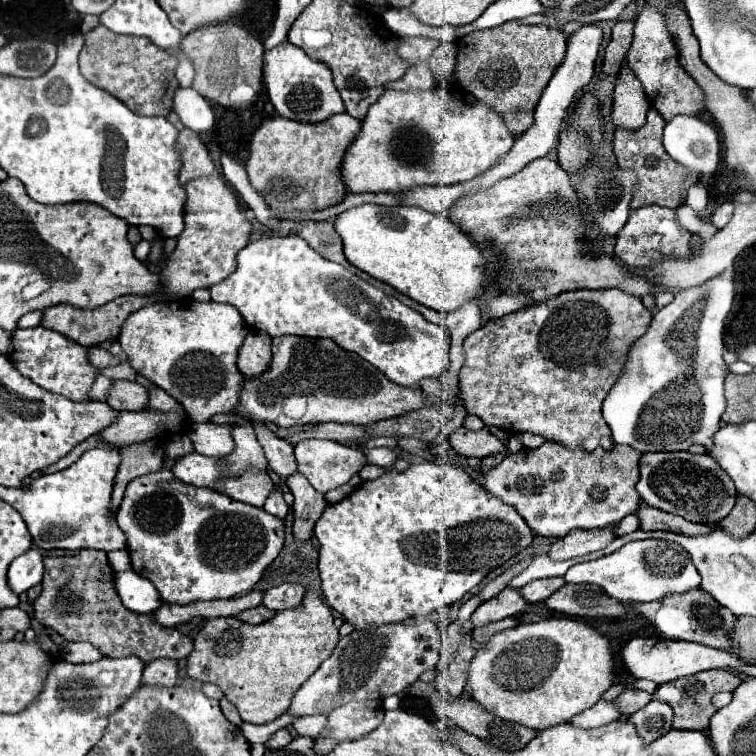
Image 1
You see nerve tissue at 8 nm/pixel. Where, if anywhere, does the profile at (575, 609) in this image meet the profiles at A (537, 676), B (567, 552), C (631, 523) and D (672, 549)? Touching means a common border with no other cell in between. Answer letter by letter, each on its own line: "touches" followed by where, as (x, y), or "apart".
A: touches (572, 617)
B: apart
C: apart
D: touches (601, 589)

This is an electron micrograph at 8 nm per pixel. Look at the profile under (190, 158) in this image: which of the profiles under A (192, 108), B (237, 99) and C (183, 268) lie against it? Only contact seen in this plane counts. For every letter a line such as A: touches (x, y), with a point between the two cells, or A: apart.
A: touches (192, 130)
B: apart
C: touches (200, 177)

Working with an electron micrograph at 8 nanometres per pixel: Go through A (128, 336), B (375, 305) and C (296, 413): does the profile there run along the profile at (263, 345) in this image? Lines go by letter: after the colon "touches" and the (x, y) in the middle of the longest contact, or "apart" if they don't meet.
A: touches (237, 356)
B: touches (262, 331)
C: touches (269, 364)

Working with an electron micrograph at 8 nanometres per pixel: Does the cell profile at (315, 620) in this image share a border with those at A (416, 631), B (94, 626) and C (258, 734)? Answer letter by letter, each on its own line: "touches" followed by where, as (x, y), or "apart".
A: touches (312, 673)
B: touches (192, 649)
C: touches (264, 723)

